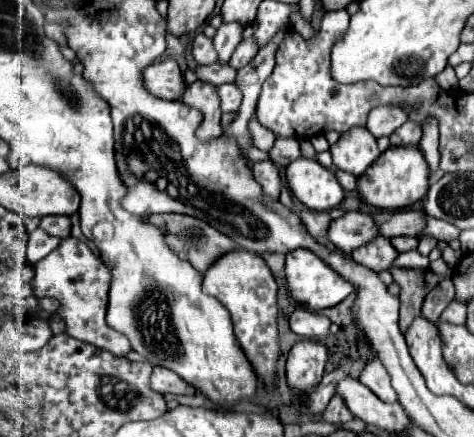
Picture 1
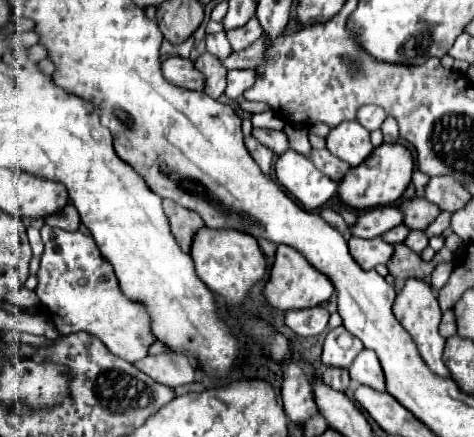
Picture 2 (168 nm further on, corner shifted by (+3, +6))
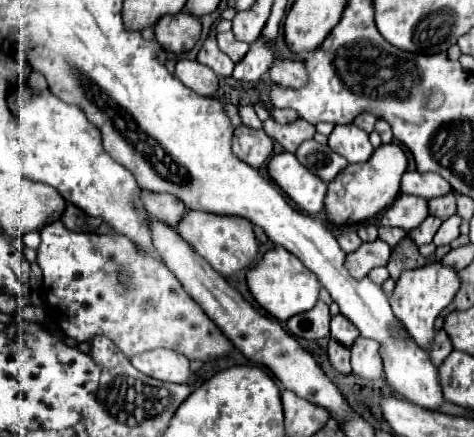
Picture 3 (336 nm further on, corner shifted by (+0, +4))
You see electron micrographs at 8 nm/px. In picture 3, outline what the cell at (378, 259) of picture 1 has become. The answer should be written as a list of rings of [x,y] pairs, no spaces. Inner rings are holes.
[[[375,239],[371,243],[363,243],[357,251],[349,253],[345,257],[345,267],[351,277],[363,279],[373,267],[387,265],[389,255],[391,255],[391,247],[385,241]]]

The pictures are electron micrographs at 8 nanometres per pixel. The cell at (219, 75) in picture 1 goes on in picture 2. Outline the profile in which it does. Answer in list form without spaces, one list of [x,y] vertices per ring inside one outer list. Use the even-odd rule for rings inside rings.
[[[264,37],[260,41],[256,41],[254,45],[250,45],[248,49],[240,51],[240,53],[232,53],[230,57],[226,57],[222,61],[222,65],[230,71],[230,69],[254,69],[260,63],[260,57],[264,55]]]

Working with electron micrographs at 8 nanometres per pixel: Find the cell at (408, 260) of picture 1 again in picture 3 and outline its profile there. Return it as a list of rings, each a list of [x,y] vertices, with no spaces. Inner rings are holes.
[[[429,215],[415,231],[411,231],[411,239],[415,239],[415,243],[417,245],[425,245],[425,243],[431,243],[431,237],[437,233],[437,229],[439,229],[439,219],[437,217],[433,217],[433,215]]]

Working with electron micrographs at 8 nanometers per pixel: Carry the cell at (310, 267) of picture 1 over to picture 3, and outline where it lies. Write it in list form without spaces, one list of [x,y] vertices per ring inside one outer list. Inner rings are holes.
[[[283,247],[267,251],[253,269],[247,271],[247,287],[253,299],[275,319],[287,321],[289,317],[311,309],[319,299],[321,283],[315,273],[303,267],[303,263]]]

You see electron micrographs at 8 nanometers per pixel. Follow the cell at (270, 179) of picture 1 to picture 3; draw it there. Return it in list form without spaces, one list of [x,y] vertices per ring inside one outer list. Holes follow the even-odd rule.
[[[239,125],[233,129],[233,155],[251,167],[261,167],[273,153],[273,139],[263,129]]]

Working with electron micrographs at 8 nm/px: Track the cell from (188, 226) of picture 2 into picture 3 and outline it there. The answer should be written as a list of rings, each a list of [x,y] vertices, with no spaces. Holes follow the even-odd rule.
[[[141,189],[141,201],[145,205],[145,209],[149,211],[149,215],[167,221],[169,225],[177,225],[179,219],[185,215],[187,207],[183,205],[181,199],[177,199],[171,193],[155,193],[155,191],[147,191]]]

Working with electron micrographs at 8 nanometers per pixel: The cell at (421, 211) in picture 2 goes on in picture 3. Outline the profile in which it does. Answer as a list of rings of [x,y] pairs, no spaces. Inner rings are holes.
[[[449,191],[447,195],[441,195],[441,197],[435,197],[431,199],[431,209],[429,213],[439,217],[439,219],[449,219],[455,211],[457,211],[457,205],[455,205],[455,199],[457,199],[457,191]]]

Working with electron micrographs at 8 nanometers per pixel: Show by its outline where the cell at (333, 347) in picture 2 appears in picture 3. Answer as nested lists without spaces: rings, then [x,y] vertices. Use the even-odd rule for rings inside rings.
[[[341,313],[331,319],[331,337],[337,339],[341,345],[351,347],[351,343],[357,339],[357,335],[359,335],[359,331],[355,329],[355,325]]]

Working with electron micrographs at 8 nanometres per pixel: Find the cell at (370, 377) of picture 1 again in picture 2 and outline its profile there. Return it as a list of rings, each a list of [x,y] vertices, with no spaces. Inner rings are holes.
[[[364,349],[360,353],[360,357],[356,357],[356,361],[352,363],[352,369],[348,369],[348,371],[350,371],[352,381],[368,385],[376,391],[386,391],[386,379],[382,373],[380,359],[370,349]]]

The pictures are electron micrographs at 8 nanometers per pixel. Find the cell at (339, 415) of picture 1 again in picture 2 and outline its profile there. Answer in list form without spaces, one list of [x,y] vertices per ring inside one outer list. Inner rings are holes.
[[[326,369],[324,375],[322,375],[324,383],[336,391],[342,391],[346,393],[348,391],[348,385],[350,385],[350,377],[348,377],[348,371],[346,369]]]

